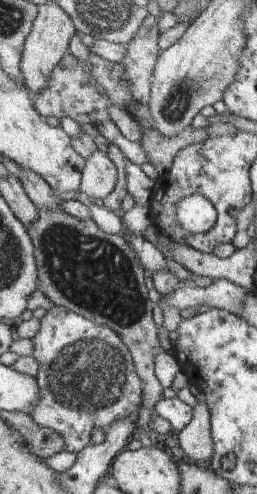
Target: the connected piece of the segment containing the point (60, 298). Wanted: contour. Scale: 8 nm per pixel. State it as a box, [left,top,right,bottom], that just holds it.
[28,209,163,410]

